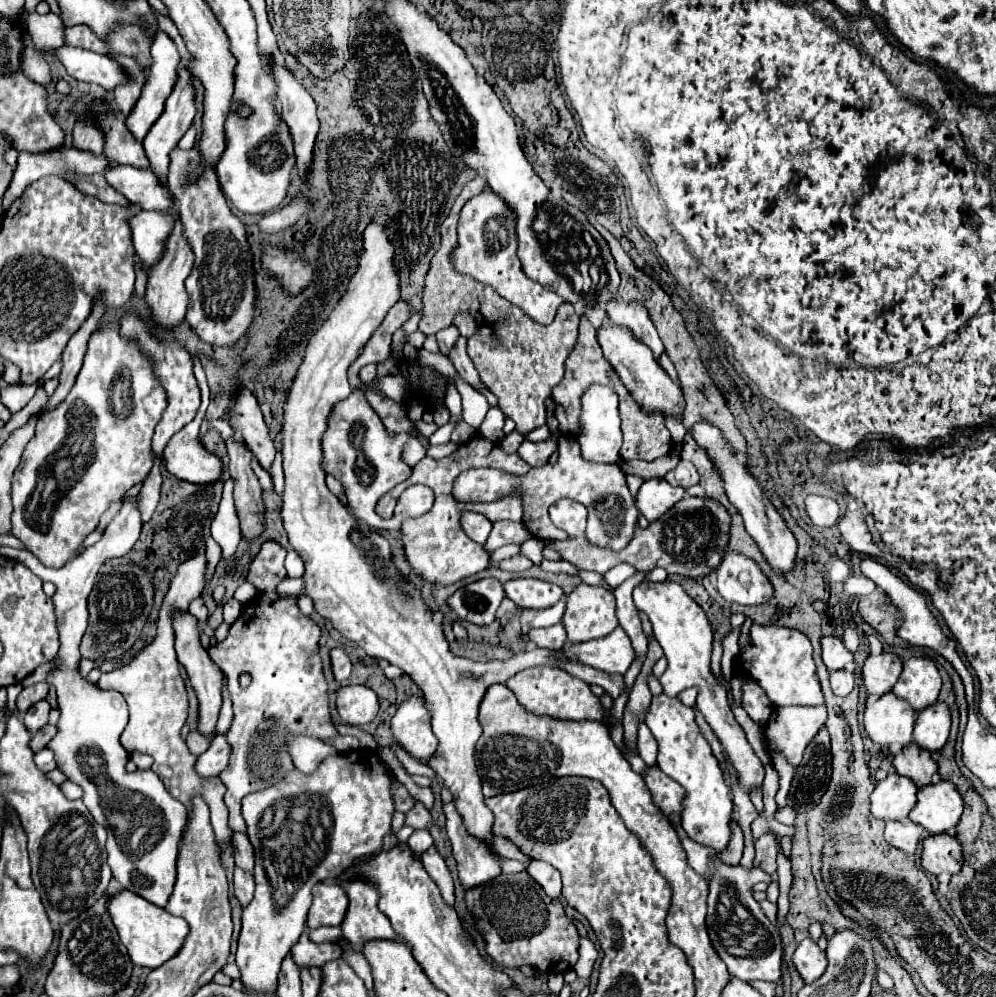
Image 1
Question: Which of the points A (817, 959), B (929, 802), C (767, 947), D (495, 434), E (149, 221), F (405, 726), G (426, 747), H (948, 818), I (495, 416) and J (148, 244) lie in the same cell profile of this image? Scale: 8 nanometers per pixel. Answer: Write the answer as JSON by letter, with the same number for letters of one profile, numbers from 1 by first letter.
{"A":1,"B":2,"C":3,"D":4,"E":5,"F":6,"G":6,"H":2,"I":4,"J":5}

